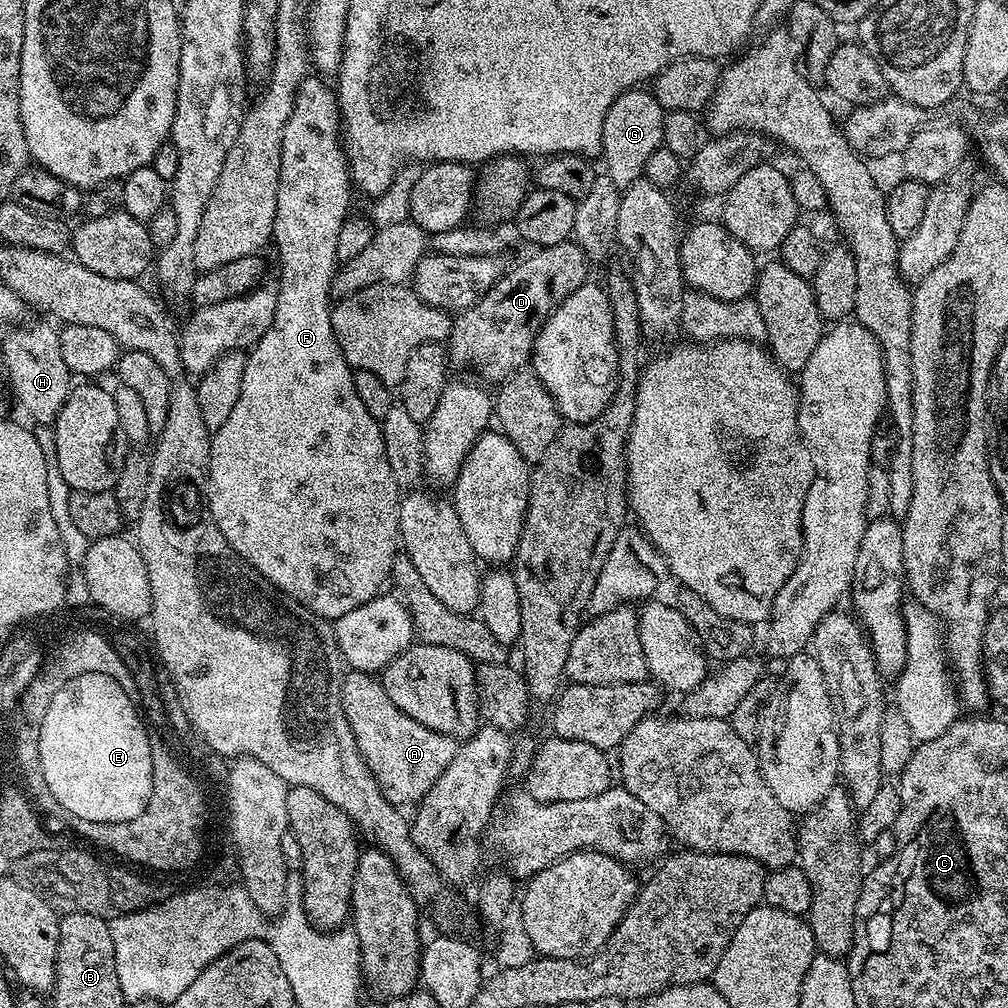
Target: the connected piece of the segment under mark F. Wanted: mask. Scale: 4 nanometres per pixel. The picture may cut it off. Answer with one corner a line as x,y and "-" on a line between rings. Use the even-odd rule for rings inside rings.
312,74
300,83
294,94
290,118
286,118
286,130
282,130
278,206
274,210
271,239
274,248
276,244
277,254
280,255
280,286
275,289
277,305
274,306
271,326
247,353
242,374
242,394
238,394
238,402
234,402
234,410
230,410
230,418
226,418
226,422
222,422
222,426
211,433
206,495
208,509
218,530
222,530
222,538
230,542
230,546
250,567
258,570
258,574
267,578
268,583
275,586
279,592
285,592
287,596
304,604
314,614
334,622
342,614
350,614
350,610
370,602
381,591
380,583
383,580
385,583
391,577
392,563
398,555
398,509
402,490
394,482
394,474
390,474
390,462
386,462
386,442
382,438
381,421
376,420
374,414
366,410
362,398
358,398
358,390
354,390
352,377
354,369
346,362
332,329
333,305
328,304
330,285
338,267
336,259
338,234
350,215
348,207
352,204
354,185
352,177
348,175
344,155
342,121
340,105
336,102
336,90
329,81
327,84
324,80
327,79

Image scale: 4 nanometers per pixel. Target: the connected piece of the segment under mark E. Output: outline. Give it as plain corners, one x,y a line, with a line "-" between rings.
82,674
81,677
67,682
66,686
54,695
54,700
41,722
41,770
46,778
50,797
58,798
59,804
66,807
71,814
78,814
78,818
86,818
86,822
126,822
130,818
138,818
138,814
142,814
142,810
148,804
148,799
152,793
152,749
154,747
150,738
148,741
148,732
144,729
145,721
142,716
142,721
140,721
139,715
141,716
141,713
138,711
133,697
128,696
126,690
118,682
114,682
113,678
106,677
105,674

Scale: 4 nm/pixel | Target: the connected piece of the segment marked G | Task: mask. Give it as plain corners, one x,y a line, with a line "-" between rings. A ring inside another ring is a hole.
637,86
621,92
614,106
610,106
602,126
600,150
602,161
604,160
603,171
621,190
643,177
646,158
650,158
650,154
654,154
654,150
661,148
664,143
662,122
666,110
658,102
655,91
643,92
644,90

